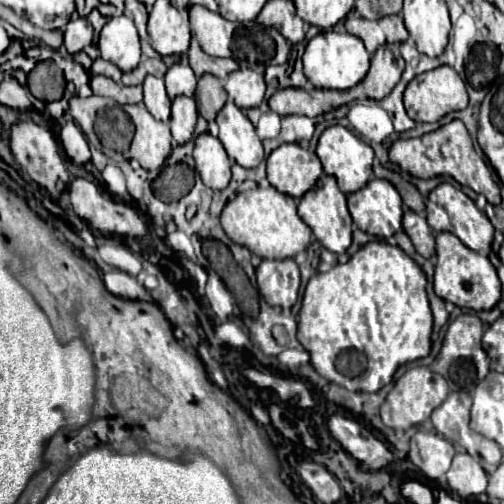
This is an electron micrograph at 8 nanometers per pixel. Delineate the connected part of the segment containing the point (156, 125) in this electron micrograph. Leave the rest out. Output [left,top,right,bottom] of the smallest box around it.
[127,103,171,171]

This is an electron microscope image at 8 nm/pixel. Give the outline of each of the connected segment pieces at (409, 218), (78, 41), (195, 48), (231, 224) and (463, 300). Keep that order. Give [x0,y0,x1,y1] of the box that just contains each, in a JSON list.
[[403,211,435,259],[65,17,93,55],[189,37,229,79],[221,187,311,259],[435,233,501,311]]

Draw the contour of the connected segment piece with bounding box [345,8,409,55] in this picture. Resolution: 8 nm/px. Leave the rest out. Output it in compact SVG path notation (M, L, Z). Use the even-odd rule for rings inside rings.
M353 8L345 18L345 29L347 33L361 37L371 55L383 43L403 43L409 37L401 13L371 20L361 17Z

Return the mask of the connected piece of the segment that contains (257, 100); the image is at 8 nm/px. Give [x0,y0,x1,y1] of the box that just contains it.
[225,63,266,109]

